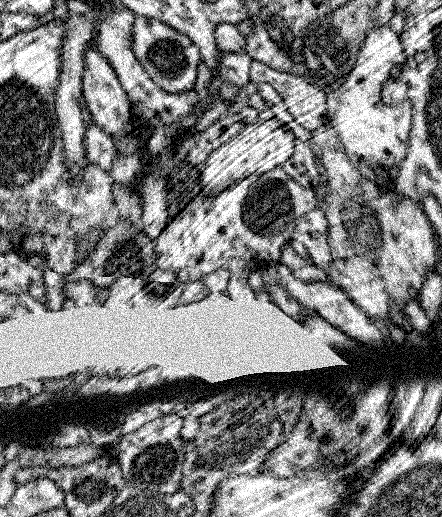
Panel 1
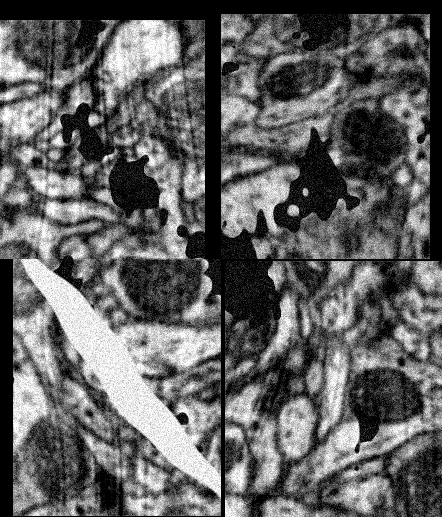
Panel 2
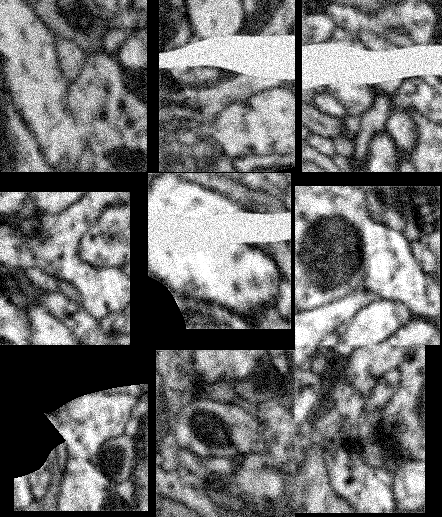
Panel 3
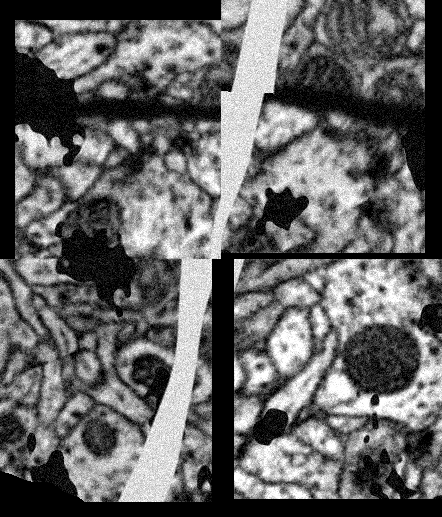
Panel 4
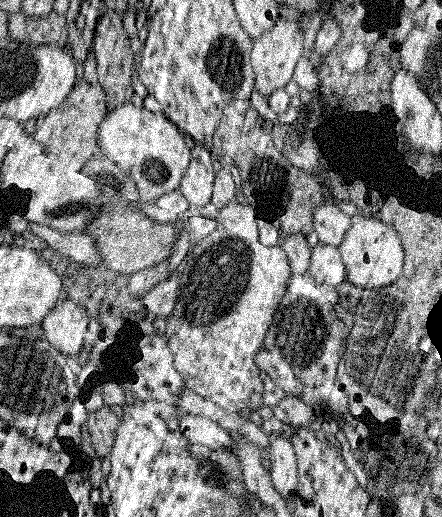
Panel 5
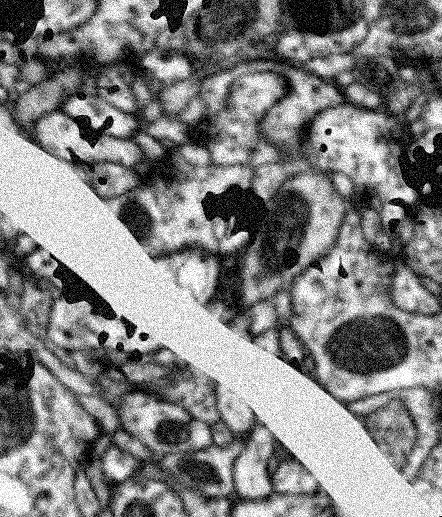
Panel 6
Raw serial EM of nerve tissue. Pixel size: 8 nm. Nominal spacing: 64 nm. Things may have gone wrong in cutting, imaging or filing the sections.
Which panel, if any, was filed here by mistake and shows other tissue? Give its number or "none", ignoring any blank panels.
5

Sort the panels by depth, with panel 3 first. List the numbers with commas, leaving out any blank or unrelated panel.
3, 2, 1, 4, 6

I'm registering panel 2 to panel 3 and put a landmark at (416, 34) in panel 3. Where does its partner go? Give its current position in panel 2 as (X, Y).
(147, 244)

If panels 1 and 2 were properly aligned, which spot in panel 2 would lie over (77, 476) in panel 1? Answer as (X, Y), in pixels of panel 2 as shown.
(411, 65)

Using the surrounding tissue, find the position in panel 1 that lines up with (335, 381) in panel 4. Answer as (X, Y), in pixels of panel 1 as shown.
(45, 72)

